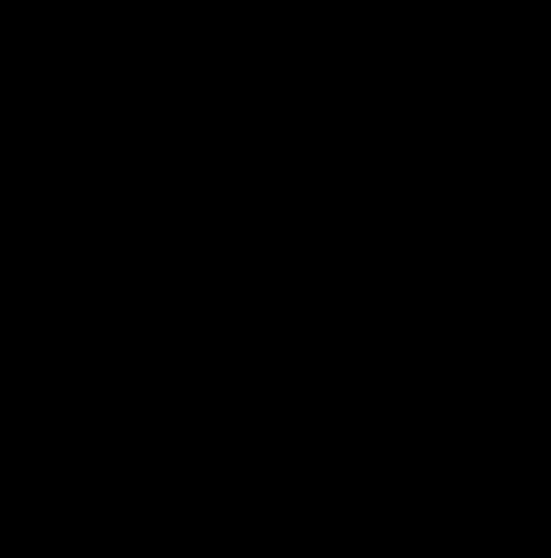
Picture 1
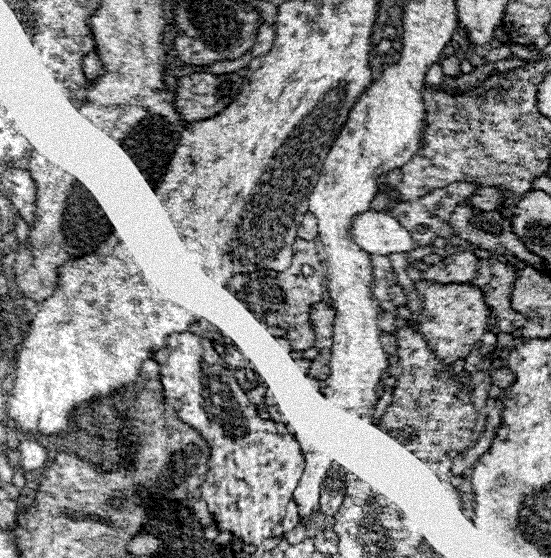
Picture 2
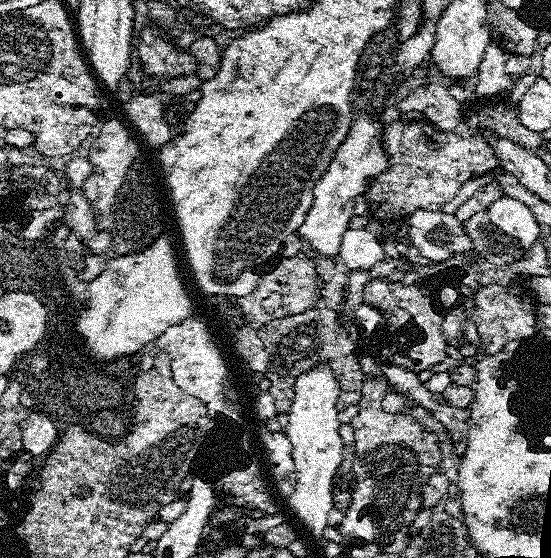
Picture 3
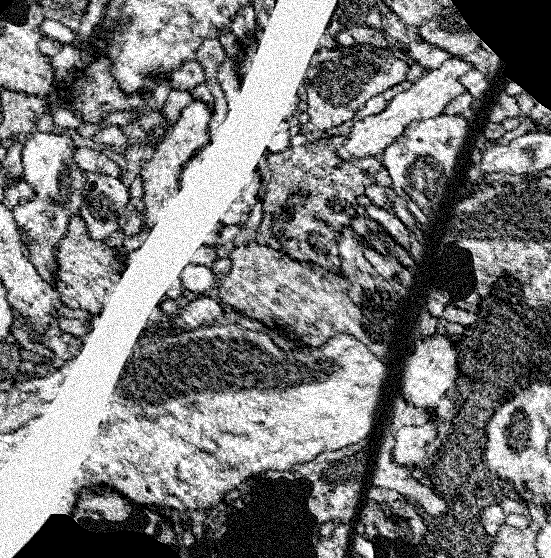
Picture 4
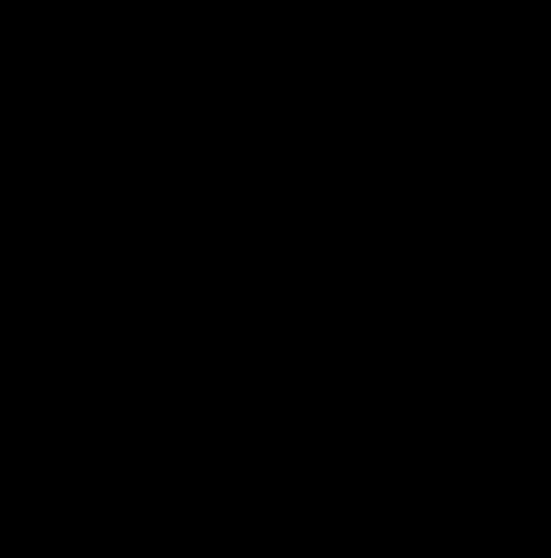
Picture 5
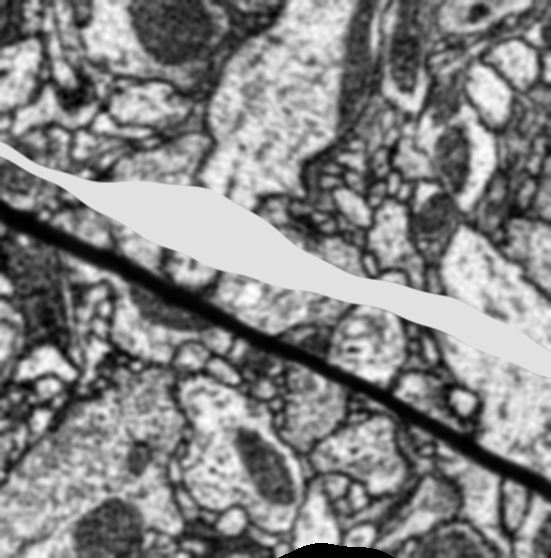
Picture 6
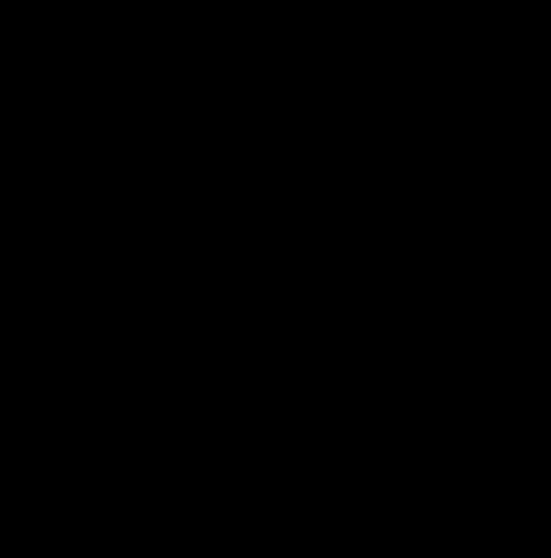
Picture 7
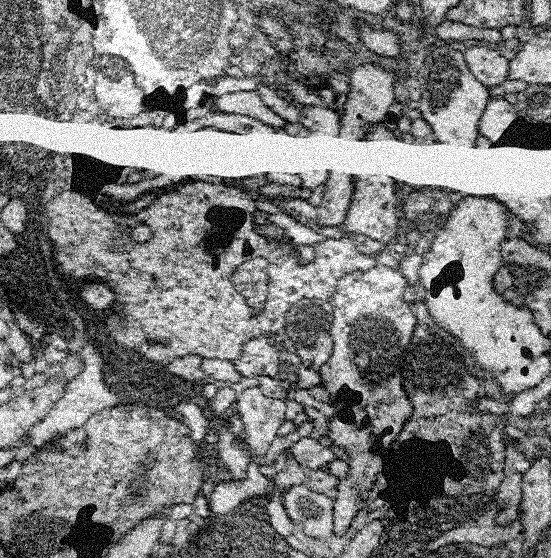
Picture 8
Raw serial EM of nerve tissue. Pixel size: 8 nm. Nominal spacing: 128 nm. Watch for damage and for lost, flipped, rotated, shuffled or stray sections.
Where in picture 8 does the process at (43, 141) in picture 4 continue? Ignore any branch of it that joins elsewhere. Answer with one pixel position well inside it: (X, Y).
(453, 100)

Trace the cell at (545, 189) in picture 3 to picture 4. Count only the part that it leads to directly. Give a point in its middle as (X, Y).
(34, 297)

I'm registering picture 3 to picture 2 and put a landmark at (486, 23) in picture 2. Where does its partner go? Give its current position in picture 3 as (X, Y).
(473, 36)

